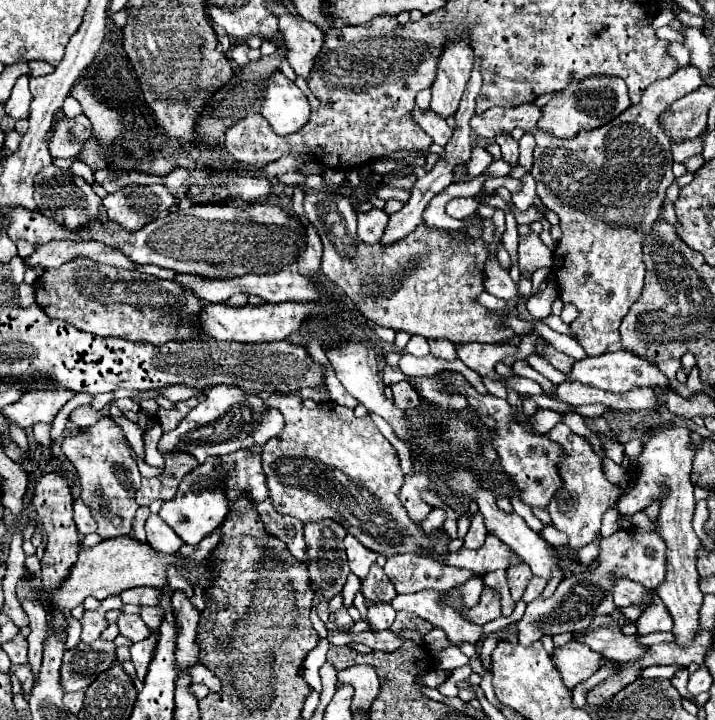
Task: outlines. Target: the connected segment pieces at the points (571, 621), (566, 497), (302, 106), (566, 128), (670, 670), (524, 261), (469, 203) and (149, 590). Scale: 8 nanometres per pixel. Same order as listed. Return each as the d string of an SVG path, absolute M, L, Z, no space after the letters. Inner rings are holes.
M636 527L628 531L620 529L614 535L600 539L600 555L596 563L598 565L592 569L566 577L558 585L552 597L548 599L538 597L532 603L528 603L524 617L518 621L518 641L522 645L534 643L546 633L558 635L564 631L570 631L570 633L580 631L590 623L590 619L598 615L610 615L610 611L616 609L610 589L612 589L612 583L616 583L616 579L620 577L626 577L650 589L656 589L660 583L664 583L664 575L666 575L666 547L664 547L664 541L660 541L658 533L650 533Z
M558 423L550 431L550 439L564 447L566 457L558 465L560 475L564 479L564 487L552 497L548 505L548 513L554 521L554 527L568 535L566 547L570 547L572 551L578 551L596 539L596 535L600 533L602 515L612 507L612 503L618 501L616 491L622 491L622 489L618 485L612 485L602 475L602 461L594 451L594 447L588 443L588 439L578 433L572 433L572 429L566 423Z
M278 71L266 83L262 115L274 133L284 137L304 127L310 117L310 103L306 95Z
M592 75L588 79L576 81L568 85L566 89L558 91L552 101L548 101L542 111L542 119L538 121L538 127L556 135L556 137L574 137L582 129L592 129L600 127L602 123L612 121L616 115L626 111L630 107L630 97L626 83L618 77L608 77L608 75Z
M646 667L644 671L640 671L642 677L664 677L670 679L676 673L678 667Z
M538 233L520 237L518 267L524 277L530 277L538 267L552 267L552 251L542 243Z
M456 197L456 199L450 199L446 205L446 213L456 219L470 217L476 213L476 209L478 209L478 203L474 197Z
M132 587L128 591L124 591L122 601L124 603L132 603L132 605L158 605L158 589L154 587Z

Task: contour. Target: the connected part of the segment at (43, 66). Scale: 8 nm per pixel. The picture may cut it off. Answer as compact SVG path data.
M30 61L28 63L28 69L30 69L30 77L40 77L40 75L48 75L54 71L54 67L50 63L44 63L44 61Z

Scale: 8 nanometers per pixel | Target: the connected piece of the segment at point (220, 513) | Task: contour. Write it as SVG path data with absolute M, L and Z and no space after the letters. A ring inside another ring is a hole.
M212 455L204 461L204 465L194 467L180 483L176 497L168 503L162 503L158 513L184 543L198 545L206 535L210 535L228 515L228 497L224 495L224 471L220 455Z

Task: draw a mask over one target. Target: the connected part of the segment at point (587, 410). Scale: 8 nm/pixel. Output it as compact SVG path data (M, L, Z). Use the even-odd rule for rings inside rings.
M580 405L580 407L574 407L574 411L578 411L584 417L600 417L604 411L608 411L608 407L604 407L604 405Z

